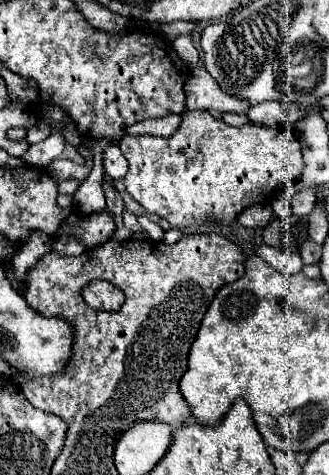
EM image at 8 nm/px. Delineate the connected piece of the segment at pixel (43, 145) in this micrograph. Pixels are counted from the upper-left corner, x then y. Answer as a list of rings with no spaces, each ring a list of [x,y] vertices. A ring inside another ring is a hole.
[[[53,130],[49,134],[49,138],[45,138],[43,142],[31,144],[31,148],[23,156],[23,160],[33,166],[47,166],[51,160],[61,156],[63,148],[65,148],[65,136],[59,130]]]

